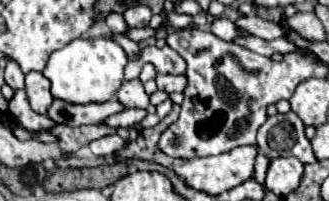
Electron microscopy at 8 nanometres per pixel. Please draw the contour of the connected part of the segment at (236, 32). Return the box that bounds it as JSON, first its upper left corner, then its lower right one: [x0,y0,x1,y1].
[211,19,249,41]

